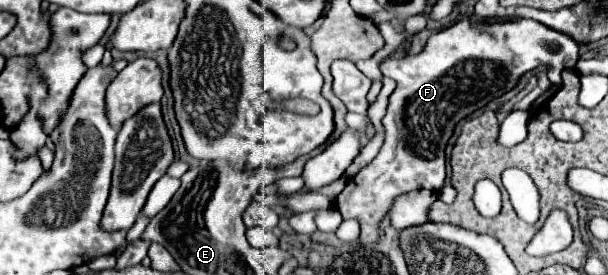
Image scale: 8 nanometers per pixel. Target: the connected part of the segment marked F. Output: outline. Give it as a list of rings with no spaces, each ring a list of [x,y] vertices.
[[[462,18],[454,26],[444,28],[428,38],[426,48],[420,54],[406,54],[402,58],[386,58],[380,62],[380,72],[396,82],[396,90],[390,96],[390,116],[394,116],[396,128],[398,128],[398,142],[394,148],[394,158],[390,162],[384,162],[384,152],[362,168],[354,178],[348,180],[346,188],[338,194],[336,206],[342,214],[342,218],[356,218],[362,226],[360,242],[374,242],[378,238],[378,222],[386,216],[390,202],[410,190],[426,188],[430,192],[440,192],[444,188],[444,148],[454,132],[454,126],[466,118],[468,114],[484,108],[490,100],[510,92],[522,74],[528,70],[534,70],[536,66],[548,66],[564,70],[576,64],[578,58],[578,44],[562,34],[556,32],[536,20],[528,18],[512,18],[504,22],[482,22],[474,18]]]

